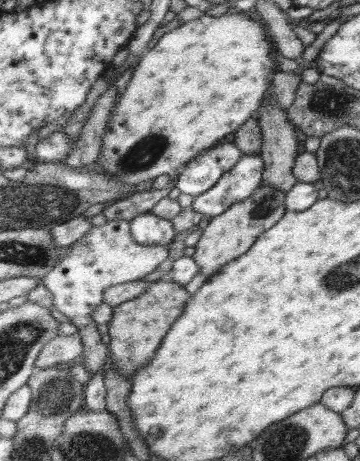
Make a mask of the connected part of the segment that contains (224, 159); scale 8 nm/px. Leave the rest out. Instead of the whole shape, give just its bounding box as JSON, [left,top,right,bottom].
[175,141,243,198]

